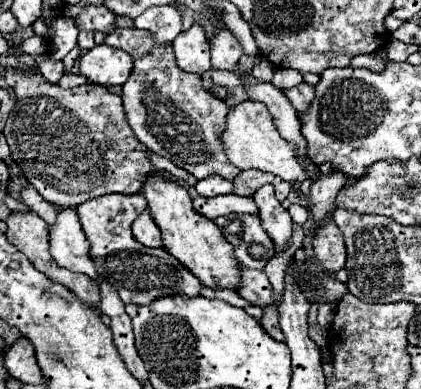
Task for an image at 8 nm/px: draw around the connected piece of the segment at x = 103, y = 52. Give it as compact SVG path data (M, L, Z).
M96 44L92 50L86 50L80 60L78 60L78 66L80 66L80 74L88 76L90 82L94 84L100 84L100 86L122 86L132 70L132 58L128 52L120 50L120 48L112 48L108 44Z

